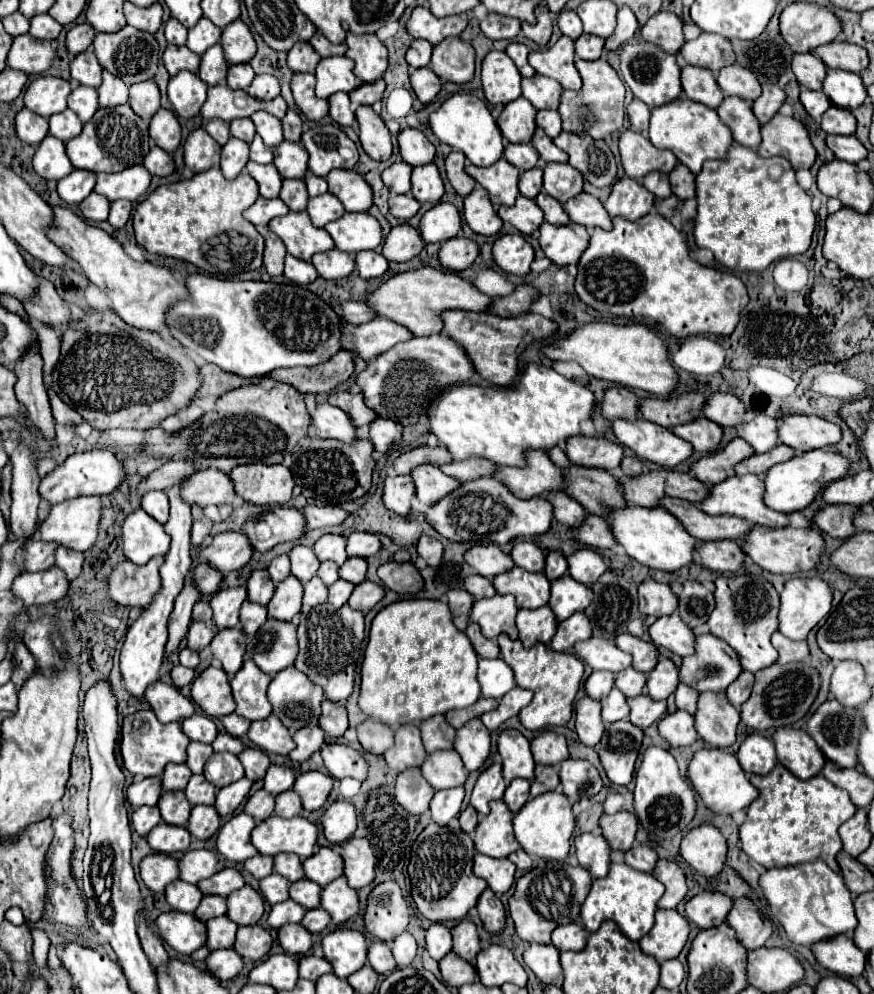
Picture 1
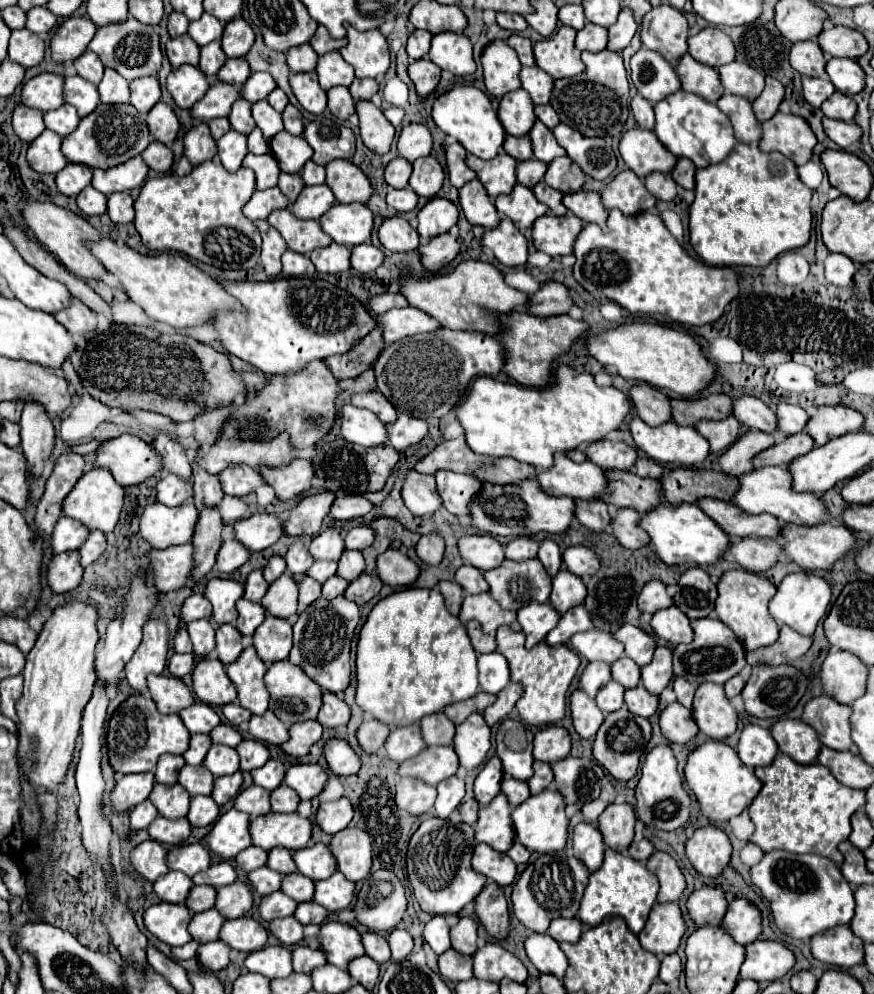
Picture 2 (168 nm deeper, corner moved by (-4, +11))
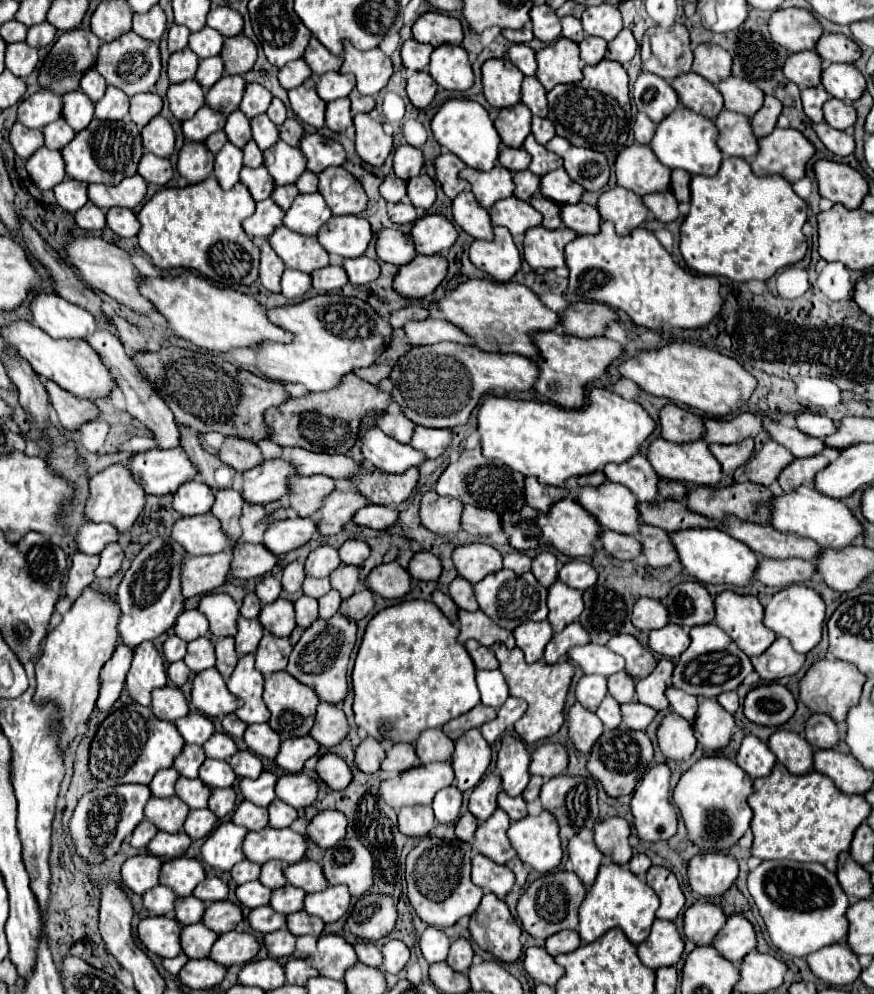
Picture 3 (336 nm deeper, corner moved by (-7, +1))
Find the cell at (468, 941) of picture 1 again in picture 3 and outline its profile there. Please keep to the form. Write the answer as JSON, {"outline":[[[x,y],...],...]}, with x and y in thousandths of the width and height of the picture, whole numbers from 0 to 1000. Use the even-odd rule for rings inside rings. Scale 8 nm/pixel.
{"outline":[[[526,943],[526,945],[522,945],[522,947],[515,951],[515,959],[513,959],[510,969],[513,969],[519,977],[533,979],[533,977],[538,975],[540,963],[542,963],[542,957],[540,957],[538,947],[533,947],[533,945]]]}

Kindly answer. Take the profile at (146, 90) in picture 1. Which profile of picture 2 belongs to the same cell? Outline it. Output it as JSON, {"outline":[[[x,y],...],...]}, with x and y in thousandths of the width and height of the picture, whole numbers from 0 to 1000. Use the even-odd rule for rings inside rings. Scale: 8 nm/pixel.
{"outline":[[[159,77],[150,81],[150,106],[161,116],[168,116],[182,100],[184,100],[184,88],[180,77]]]}

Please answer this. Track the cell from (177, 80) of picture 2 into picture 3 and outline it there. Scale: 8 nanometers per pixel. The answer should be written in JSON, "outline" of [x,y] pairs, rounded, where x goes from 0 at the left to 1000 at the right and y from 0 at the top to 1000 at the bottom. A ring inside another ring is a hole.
{"outline":[[[222,79],[195,86],[190,98],[195,112],[204,122],[213,122],[222,118],[222,114],[233,106],[233,92]]]}

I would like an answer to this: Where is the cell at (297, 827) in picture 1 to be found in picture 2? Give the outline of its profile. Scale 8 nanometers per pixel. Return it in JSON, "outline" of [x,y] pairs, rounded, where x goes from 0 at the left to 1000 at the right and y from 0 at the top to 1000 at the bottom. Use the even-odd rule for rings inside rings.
{"outline":[[[305,818],[287,824],[289,850],[310,856],[312,852],[326,852],[333,856],[351,852],[356,844],[358,828],[342,818]]]}

